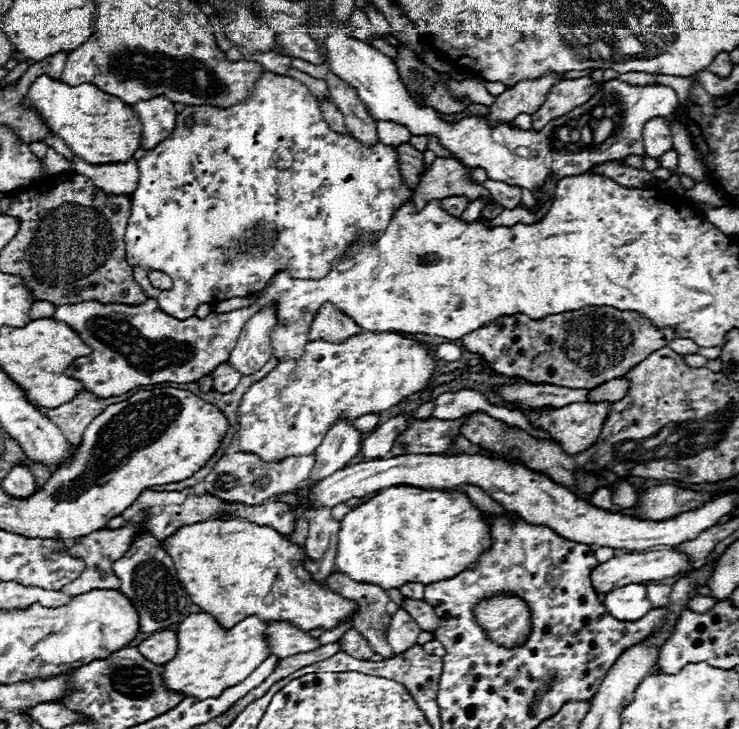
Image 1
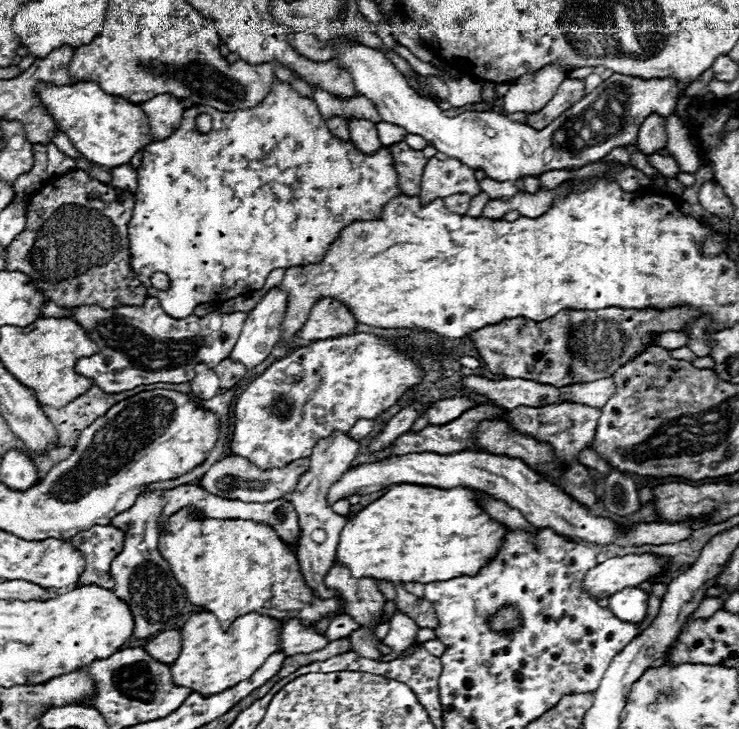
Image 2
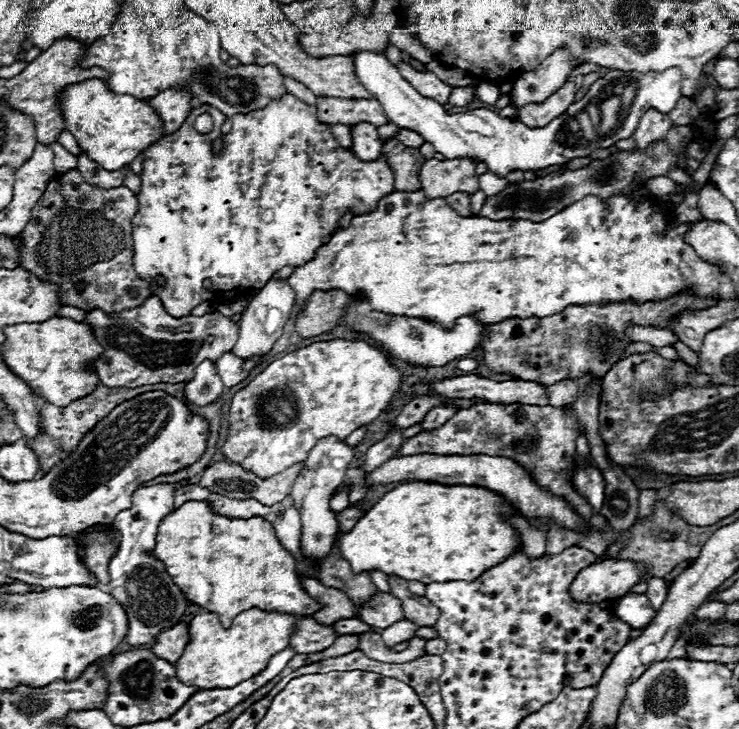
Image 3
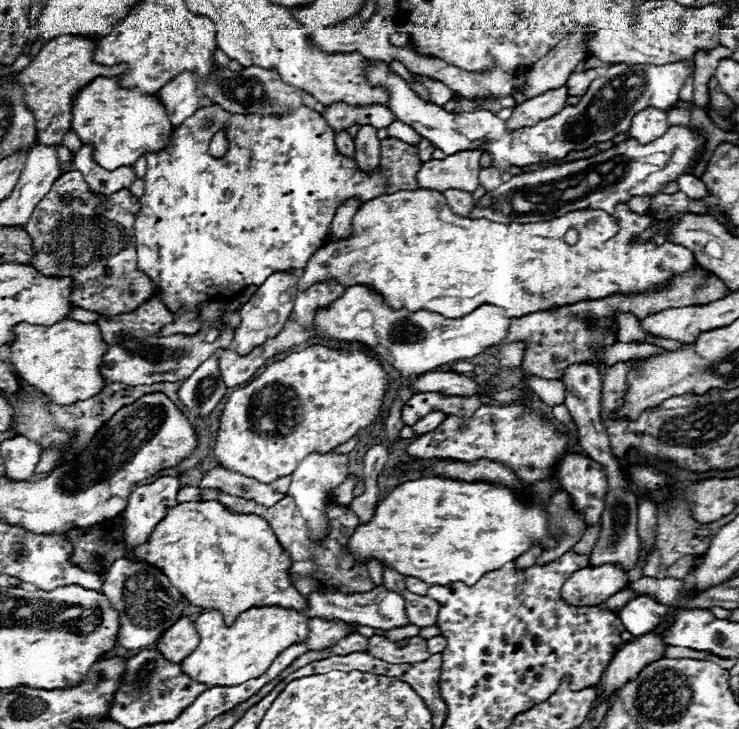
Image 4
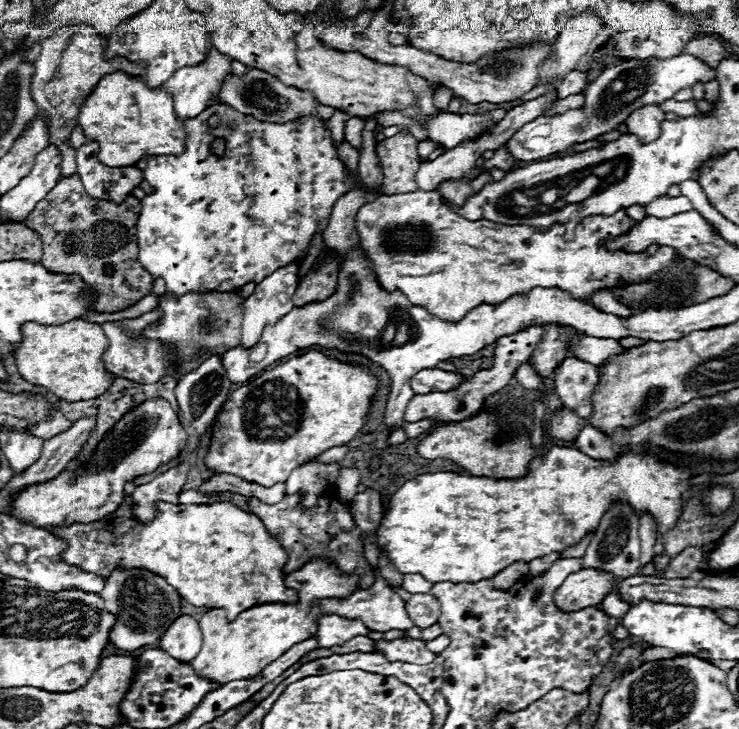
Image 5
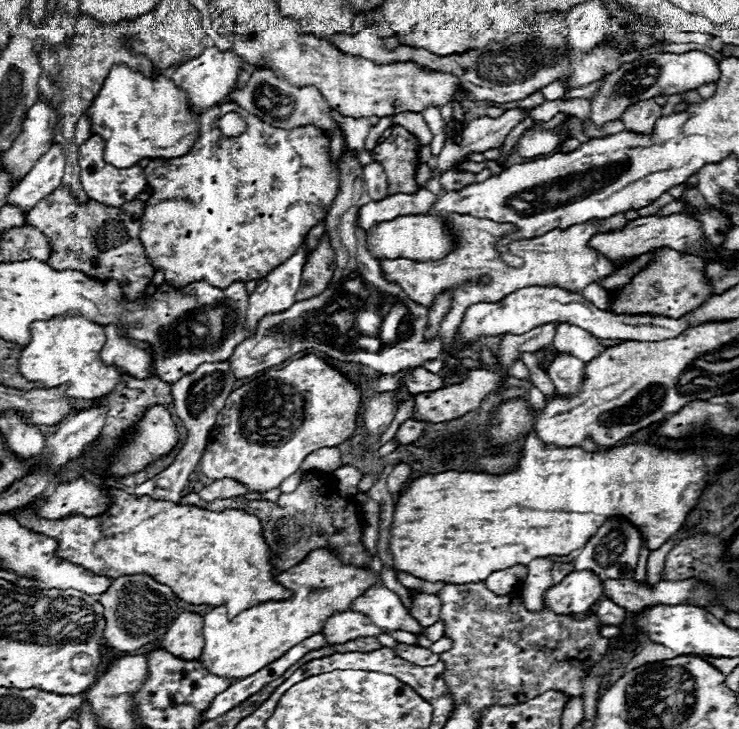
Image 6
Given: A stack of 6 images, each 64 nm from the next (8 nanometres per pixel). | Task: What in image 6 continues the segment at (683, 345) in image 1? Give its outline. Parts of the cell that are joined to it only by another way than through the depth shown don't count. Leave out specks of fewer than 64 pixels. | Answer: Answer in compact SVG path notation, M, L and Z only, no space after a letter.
M590 284L586 290L582 290L578 294L582 294L584 298L588 298L588 302L592 302L598 310L608 310L608 306L610 306L608 290L602 288L602 286L598 286L598 284Z

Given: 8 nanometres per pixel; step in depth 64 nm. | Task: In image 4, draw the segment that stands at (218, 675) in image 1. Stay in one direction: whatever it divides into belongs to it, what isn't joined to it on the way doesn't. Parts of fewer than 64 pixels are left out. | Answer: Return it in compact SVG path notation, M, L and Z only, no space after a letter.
M252 608L240 614L232 626L226 626L222 614L210 610L194 620L200 644L192 654L188 654L188 658L184 658L184 662L180 662L180 666L194 682L204 682L206 686L236 686L248 678L258 678L264 674L282 650L306 638L306 622L308 618L296 610Z

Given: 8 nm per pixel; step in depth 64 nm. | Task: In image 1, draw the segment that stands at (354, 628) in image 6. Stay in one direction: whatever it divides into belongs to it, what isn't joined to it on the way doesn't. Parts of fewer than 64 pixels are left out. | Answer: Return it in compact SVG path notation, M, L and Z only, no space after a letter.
M272 622L266 630L266 640L270 646L270 654L276 654L278 658L294 656L300 652L310 652L322 646L318 640L310 638L306 632L286 622Z

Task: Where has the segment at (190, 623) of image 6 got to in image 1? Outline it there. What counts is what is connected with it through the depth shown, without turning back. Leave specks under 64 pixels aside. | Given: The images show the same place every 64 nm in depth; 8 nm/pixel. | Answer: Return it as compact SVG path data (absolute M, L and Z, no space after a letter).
M162 630L138 644L138 652L156 664L166 664L176 656L178 650L178 638L172 630Z

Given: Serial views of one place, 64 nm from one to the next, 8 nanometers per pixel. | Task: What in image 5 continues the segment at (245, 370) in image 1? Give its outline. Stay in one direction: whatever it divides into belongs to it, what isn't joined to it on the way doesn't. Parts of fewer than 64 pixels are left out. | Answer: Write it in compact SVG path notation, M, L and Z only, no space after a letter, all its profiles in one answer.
M290 264L290 266L278 268L276 272L272 272L270 276L266 276L260 284L256 284L254 294L244 302L244 314L242 314L242 326L240 326L240 330L242 330L240 346L252 348L260 340L266 324L276 324L284 314L288 314L288 310L294 308L292 296L296 292L298 284L300 284L298 270L300 270L298 264Z

